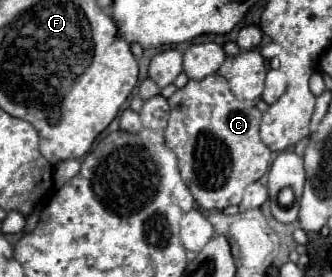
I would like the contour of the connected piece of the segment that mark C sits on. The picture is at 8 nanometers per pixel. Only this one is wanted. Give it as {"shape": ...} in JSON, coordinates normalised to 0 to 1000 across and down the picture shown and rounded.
{"shape":[[[630,267],[611,289],[569,289],[509,354],[509,383],[515,412],[497,462],[497,513],[533,556],[545,643],[593,736],[611,758],[678,758],[696,736],[720,736],[732,722],[732,686],[804,621],[816,578],[816,542],[780,498],[780,390],[756,368],[714,361],[708,339],[696,339],[690,296],[660,267]]]}

